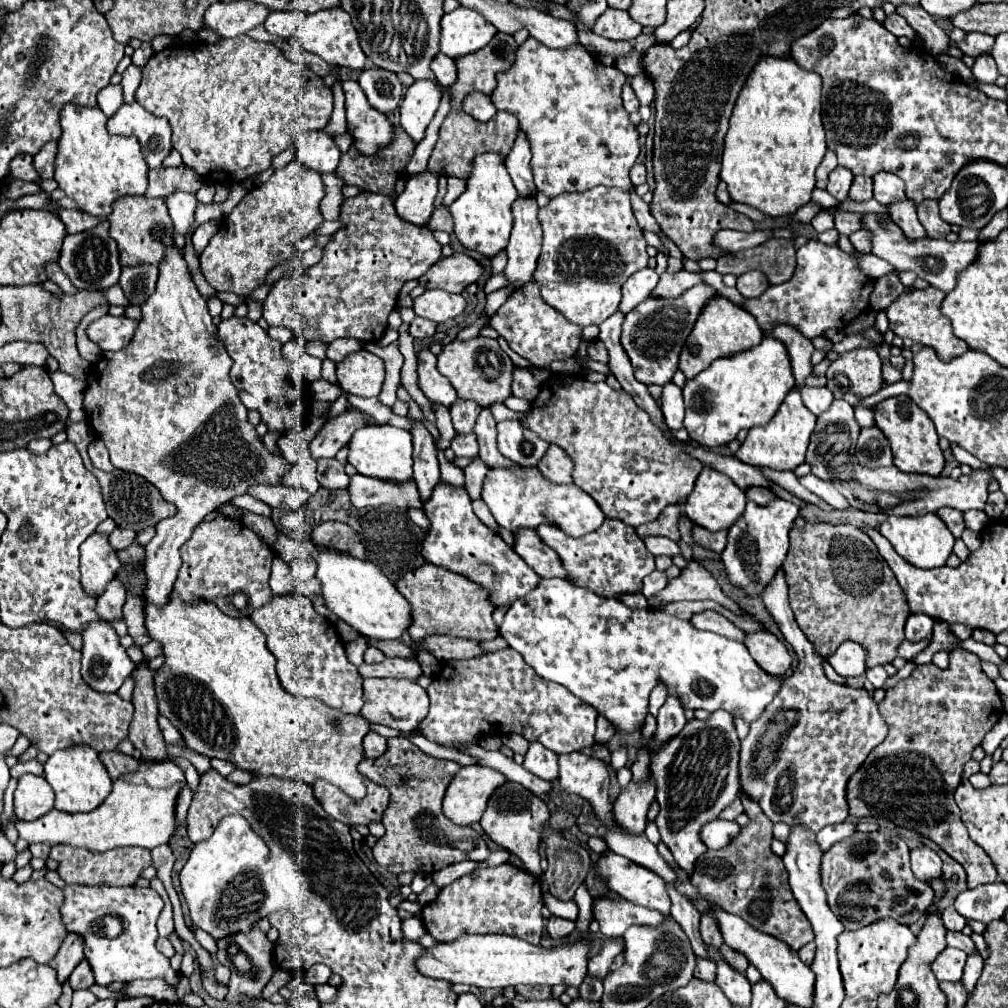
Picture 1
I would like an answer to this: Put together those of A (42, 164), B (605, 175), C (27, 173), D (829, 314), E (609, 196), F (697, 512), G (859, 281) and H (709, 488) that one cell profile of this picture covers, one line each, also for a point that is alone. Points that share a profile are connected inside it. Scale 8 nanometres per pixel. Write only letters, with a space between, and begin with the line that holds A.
A
B
C
D G
E
F H

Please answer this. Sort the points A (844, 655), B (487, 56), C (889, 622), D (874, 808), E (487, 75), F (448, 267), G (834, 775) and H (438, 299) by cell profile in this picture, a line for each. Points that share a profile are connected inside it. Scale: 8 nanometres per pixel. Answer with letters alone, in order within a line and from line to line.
A
B E
C
D
F
G
H

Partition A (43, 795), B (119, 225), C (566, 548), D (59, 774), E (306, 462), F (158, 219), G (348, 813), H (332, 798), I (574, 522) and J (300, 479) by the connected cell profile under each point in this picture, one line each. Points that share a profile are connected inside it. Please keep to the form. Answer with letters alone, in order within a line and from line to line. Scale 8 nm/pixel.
A
B F
C
D
E J
G H
I

